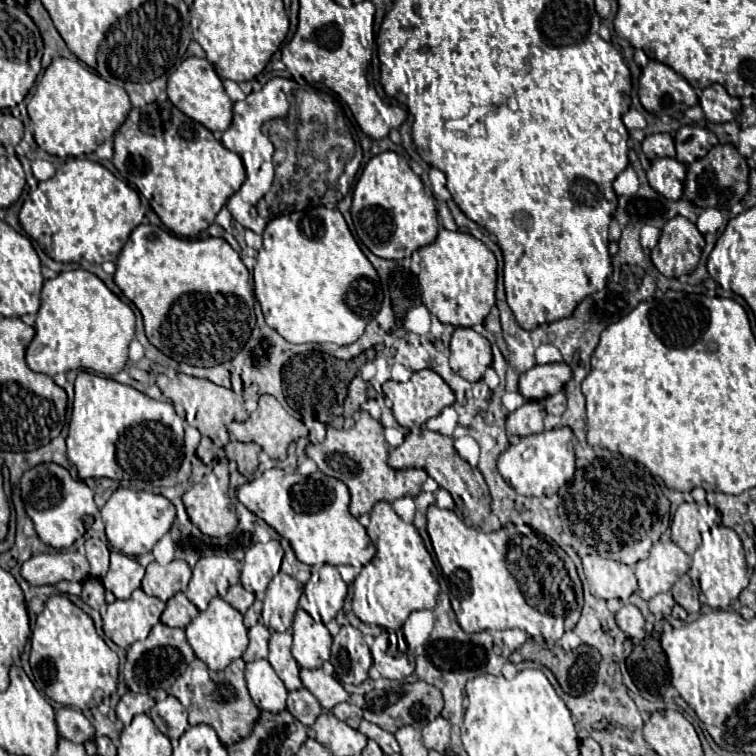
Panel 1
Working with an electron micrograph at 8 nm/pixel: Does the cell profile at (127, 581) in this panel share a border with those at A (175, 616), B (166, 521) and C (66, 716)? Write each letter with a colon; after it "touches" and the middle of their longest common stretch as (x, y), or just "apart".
A: apart
B: touches (123, 553)
C: apart

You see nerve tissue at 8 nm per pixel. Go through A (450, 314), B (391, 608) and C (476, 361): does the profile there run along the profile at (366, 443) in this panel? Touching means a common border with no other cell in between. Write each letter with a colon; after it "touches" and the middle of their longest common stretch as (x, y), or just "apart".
A: apart
B: touches (379, 501)
C: apart

